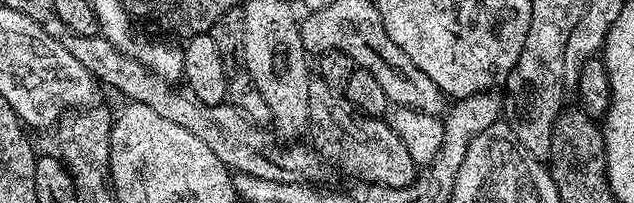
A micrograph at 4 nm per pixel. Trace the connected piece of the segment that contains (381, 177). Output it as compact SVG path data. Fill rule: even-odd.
M318 77L309 82L309 139L328 163L380 187L409 187L415 181L417 165L390 125L379 117L360 115L346 95L329 89Z

